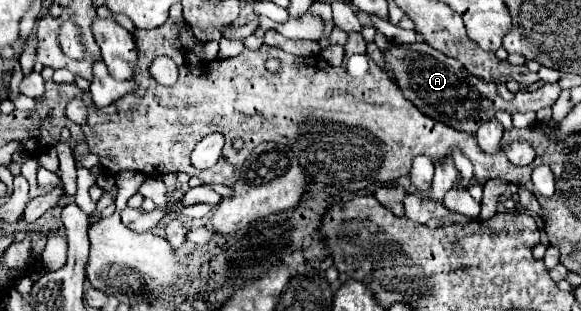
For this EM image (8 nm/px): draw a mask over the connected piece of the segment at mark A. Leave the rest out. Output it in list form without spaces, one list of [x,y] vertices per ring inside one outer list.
[[[423,41],[413,45],[393,45],[391,49],[383,51],[383,55],[385,55],[385,61],[391,65],[391,69],[395,71],[395,81],[399,89],[403,91],[403,95],[427,117],[437,119],[457,131],[475,133],[499,109],[505,109],[509,113],[515,113],[515,111],[525,113],[525,111],[539,111],[543,107],[551,107],[561,93],[559,83],[547,83],[539,87],[537,91],[515,93],[513,101],[503,101],[497,93],[495,83],[487,83],[471,75],[469,71],[463,69],[459,61],[443,55],[441,51],[433,49],[431,45]]]

